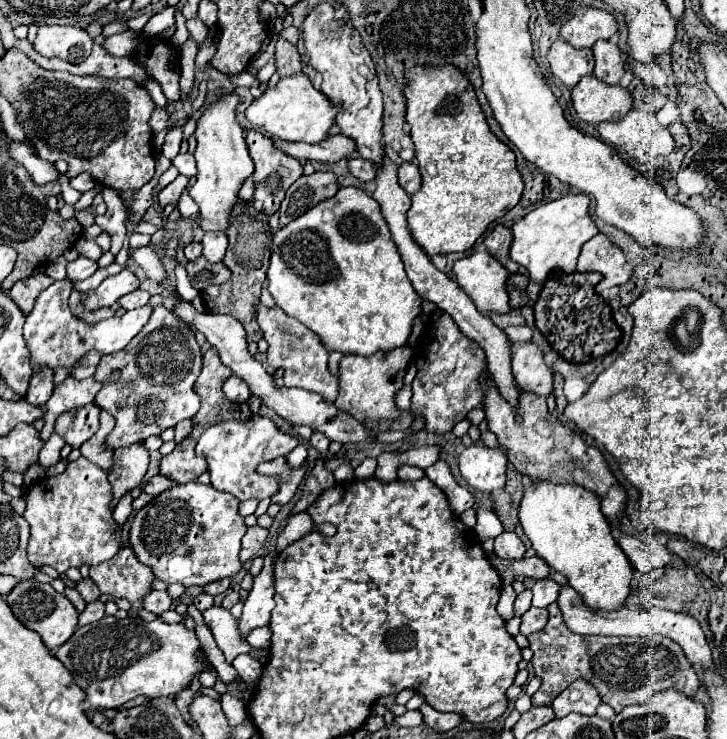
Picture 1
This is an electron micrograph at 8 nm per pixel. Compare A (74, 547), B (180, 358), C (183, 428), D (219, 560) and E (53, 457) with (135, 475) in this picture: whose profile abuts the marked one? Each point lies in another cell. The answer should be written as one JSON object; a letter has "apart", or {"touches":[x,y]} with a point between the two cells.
{"A":{"touches":[111,489]},"B":{"touches":[128,445]},"C":"apart","D":"apart","E":"apart"}

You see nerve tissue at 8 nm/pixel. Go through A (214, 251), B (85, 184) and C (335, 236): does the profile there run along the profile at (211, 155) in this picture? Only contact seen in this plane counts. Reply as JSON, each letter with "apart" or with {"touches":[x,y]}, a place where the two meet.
{"A":{"touches":[214,230]},"B":"apart","C":"apart"}

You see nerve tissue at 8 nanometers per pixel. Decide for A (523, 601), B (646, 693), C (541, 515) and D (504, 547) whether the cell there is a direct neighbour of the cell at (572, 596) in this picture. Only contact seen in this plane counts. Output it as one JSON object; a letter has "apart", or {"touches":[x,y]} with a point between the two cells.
{"A":"apart","B":{"touches":[591,634]},"C":{"touches":[590,607]},"D":"apart"}

